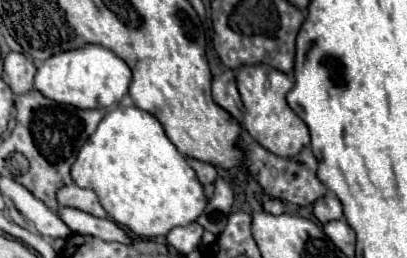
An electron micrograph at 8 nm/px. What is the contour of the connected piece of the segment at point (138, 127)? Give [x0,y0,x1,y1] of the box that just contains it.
[72,106,208,238]

